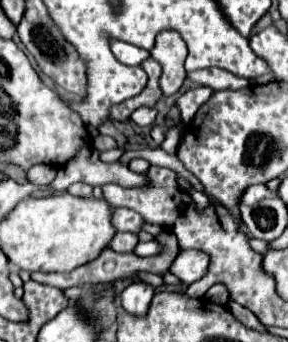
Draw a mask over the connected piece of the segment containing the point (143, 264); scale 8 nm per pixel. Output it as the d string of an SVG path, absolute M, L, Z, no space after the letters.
M163 231L155 237L155 241L159 241L159 245L163 247L161 253L153 255L153 257L137 257L135 253L117 253L111 247L105 247L101 251L101 255L97 259L93 259L91 263L85 263L69 273L31 273L31 279L43 285L51 285L57 289L67 289L67 287L75 287L81 283L113 283L117 279L125 279L125 277L133 277L137 271L151 271L151 273L165 273L169 269L169 265L173 263L175 255L179 253L179 243L175 239L175 235L171 231Z

